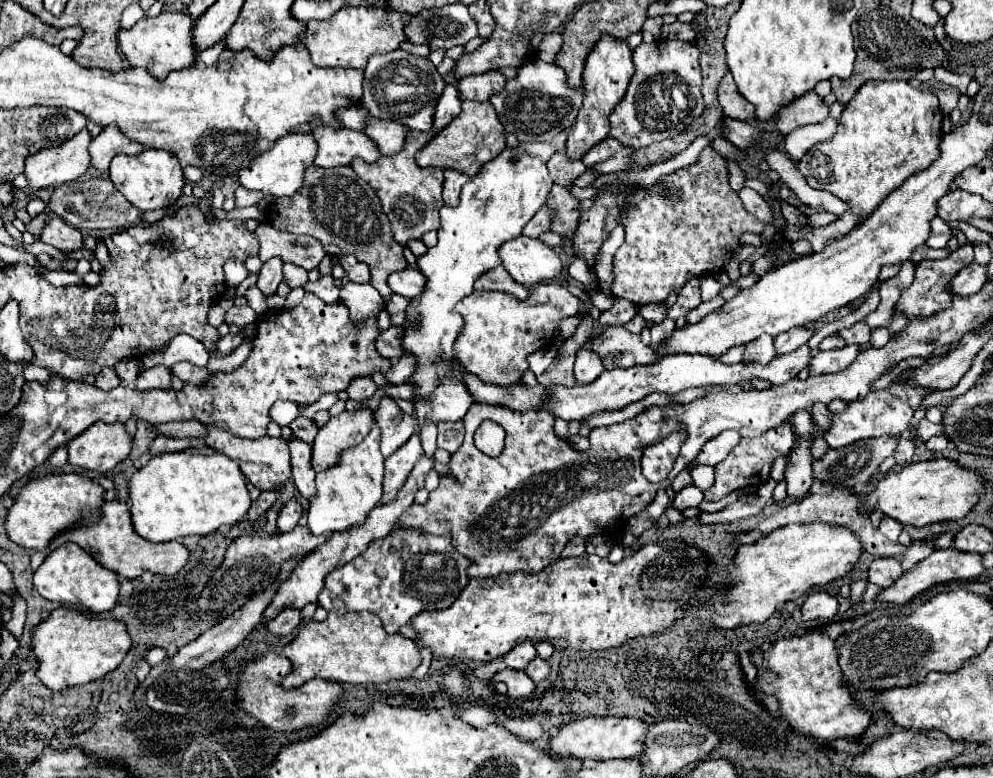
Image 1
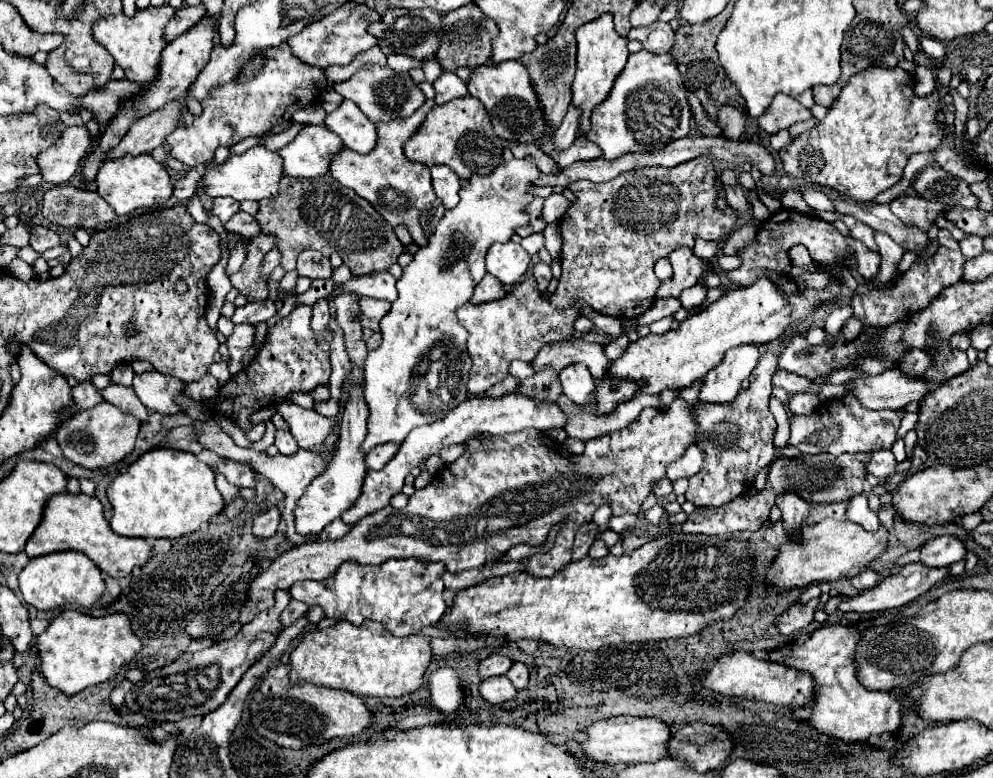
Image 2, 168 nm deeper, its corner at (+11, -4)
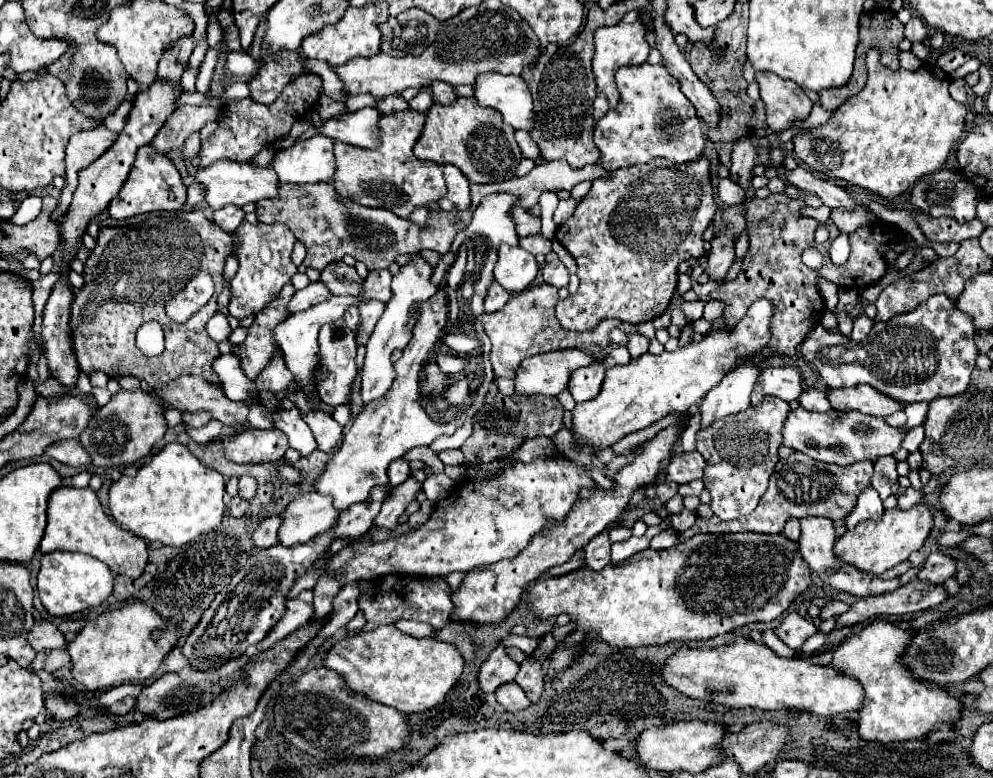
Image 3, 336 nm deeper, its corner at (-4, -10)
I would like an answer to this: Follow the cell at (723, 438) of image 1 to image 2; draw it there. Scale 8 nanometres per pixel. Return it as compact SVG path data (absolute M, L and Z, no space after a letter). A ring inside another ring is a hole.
M690 445L686 449L686 453L668 467L668 475L666 477L670 481L676 481L680 477L686 477L688 479L688 477L692 477L692 475L696 475L700 471L702 459L704 459L704 455L702 455L700 447L698 445Z

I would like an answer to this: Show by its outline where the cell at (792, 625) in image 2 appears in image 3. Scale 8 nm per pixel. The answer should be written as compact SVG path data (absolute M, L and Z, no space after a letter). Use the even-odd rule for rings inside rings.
M797 611L789 613L783 619L783 623L775 629L775 635L791 649L801 649L805 639L815 633L817 633L817 627L813 625L813 621L801 617Z

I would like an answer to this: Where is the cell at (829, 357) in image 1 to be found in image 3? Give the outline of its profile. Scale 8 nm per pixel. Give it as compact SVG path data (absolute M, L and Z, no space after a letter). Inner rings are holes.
M767 367L757 379L757 385L765 397L781 397L787 403L799 397L803 383L803 375L791 367Z

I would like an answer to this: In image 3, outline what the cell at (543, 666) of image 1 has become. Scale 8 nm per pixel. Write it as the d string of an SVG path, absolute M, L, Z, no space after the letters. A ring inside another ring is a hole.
M527 657L527 659L521 663L521 669L519 669L515 681L523 687L523 691L525 691L525 695L529 697L531 703L539 701L539 697L541 697L541 693L543 693L543 685L545 685L545 677L543 677L541 663L539 663L537 659Z

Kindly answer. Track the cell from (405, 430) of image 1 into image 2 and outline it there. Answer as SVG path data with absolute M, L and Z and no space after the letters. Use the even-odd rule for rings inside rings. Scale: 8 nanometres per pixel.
M382 443L372 447L372 451L366 455L366 465L368 469L382 469L398 451L396 443Z

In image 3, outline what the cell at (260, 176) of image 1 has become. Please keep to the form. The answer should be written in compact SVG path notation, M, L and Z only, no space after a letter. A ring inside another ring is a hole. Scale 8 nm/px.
M215 161L209 167L201 167L195 173L195 181L203 187L205 201L211 209L221 209L227 203L243 207L245 203L257 203L267 197L275 197L279 179L275 179L275 171L271 167L255 167L251 163L235 163L235 161Z

